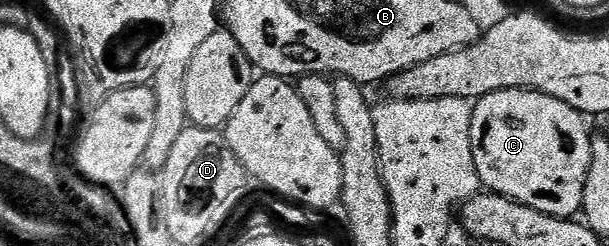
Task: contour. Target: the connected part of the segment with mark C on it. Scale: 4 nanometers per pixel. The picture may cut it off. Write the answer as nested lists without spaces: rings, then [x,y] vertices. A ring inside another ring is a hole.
[[[503,89],[479,98],[472,111],[472,154],[481,186],[487,192],[534,207],[551,217],[575,218],[582,210],[582,191],[586,191],[586,171],[590,171],[590,147],[593,134],[588,133],[585,114],[545,93],[533,94],[518,89]],[[532,100],[540,104],[540,117],[532,109]]]

